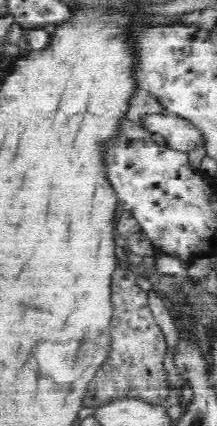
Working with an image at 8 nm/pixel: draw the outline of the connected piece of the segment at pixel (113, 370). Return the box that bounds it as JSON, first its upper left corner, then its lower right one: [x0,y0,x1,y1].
[84,267,182,408]

